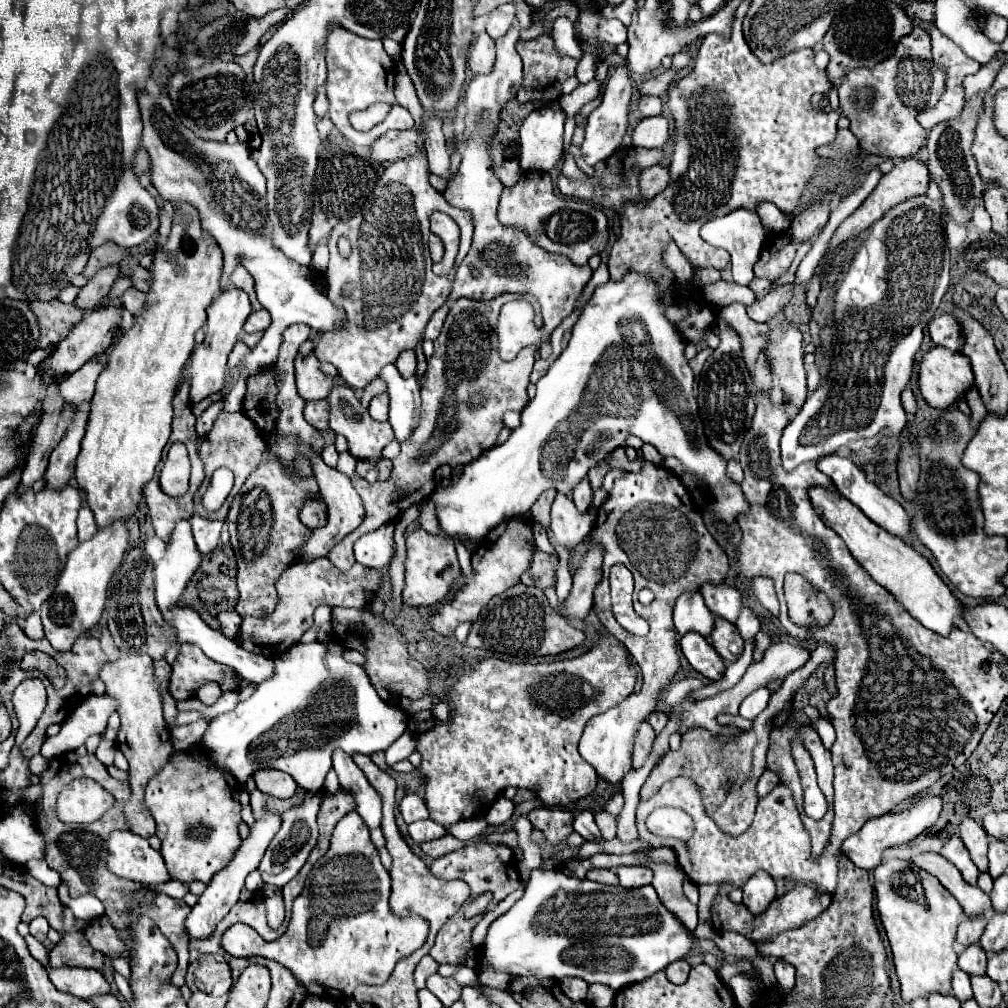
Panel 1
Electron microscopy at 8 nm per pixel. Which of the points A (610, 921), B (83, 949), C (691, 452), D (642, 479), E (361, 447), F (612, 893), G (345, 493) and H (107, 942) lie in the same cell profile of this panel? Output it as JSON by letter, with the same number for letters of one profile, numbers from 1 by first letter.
{"A":1,"B":2,"C":3,"D":4,"E":5,"F":1,"G":6,"H":7}

